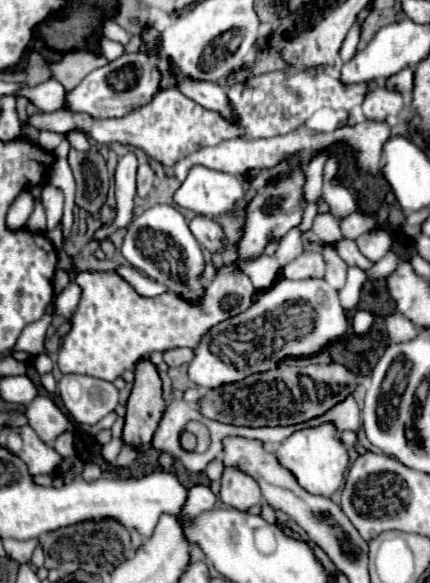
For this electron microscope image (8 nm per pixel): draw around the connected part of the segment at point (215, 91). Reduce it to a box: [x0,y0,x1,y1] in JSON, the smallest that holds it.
[173,65,229,117]

